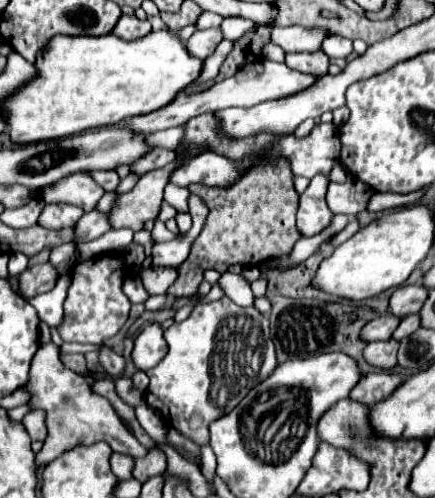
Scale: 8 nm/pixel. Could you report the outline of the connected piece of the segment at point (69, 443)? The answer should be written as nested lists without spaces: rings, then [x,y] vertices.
[[[47,343],[37,349],[25,389],[31,395],[31,411],[41,409],[45,413],[45,425],[49,429],[43,449],[37,453],[37,467],[57,459],[61,453],[65,453],[65,449],[73,449],[73,445],[93,445],[97,441],[105,441],[113,451],[125,453],[129,457],[147,455],[147,449],[121,423],[109,401],[93,393],[85,377],[73,373],[59,361],[59,347],[55,343]]]

